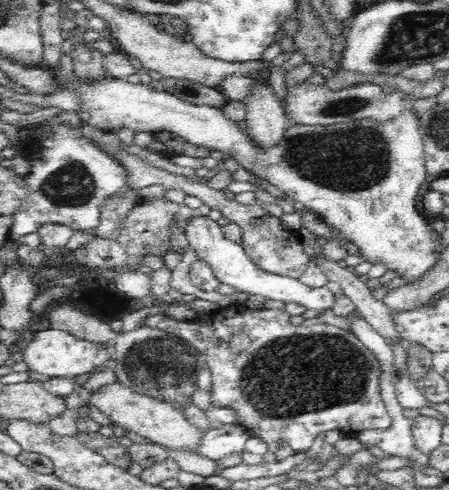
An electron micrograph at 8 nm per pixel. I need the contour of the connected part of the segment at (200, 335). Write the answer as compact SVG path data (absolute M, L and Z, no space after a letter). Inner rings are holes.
M230 304L195 320L175 320L165 315L157 327L192 347L200 359L207 359L213 373L212 405L232 409L236 413L235 423L243 426L249 435L260 437L269 451L275 452L279 441L286 440L295 453L306 452L315 437L332 429L352 437L363 429L387 429L392 417L380 394L382 371L375 352L369 351L351 330L327 324L319 316L306 319L300 325L293 325L290 317L284 308L257 310ZM239 333L247 335L250 343L235 350L231 339Z

